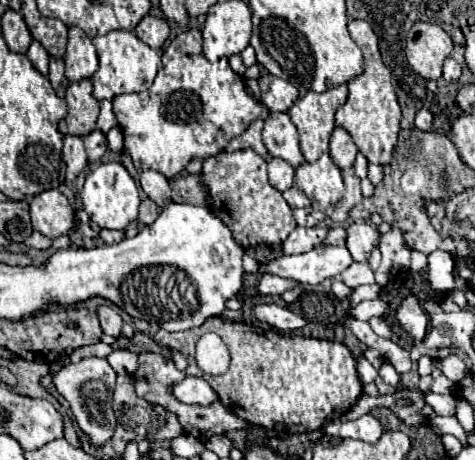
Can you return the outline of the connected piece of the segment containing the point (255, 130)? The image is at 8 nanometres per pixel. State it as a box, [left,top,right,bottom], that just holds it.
[227,119,271,161]

